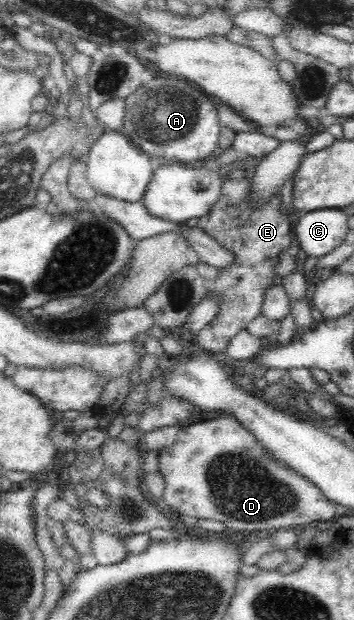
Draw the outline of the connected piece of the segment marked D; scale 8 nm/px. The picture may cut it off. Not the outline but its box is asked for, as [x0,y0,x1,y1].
[157,414,338,534]

